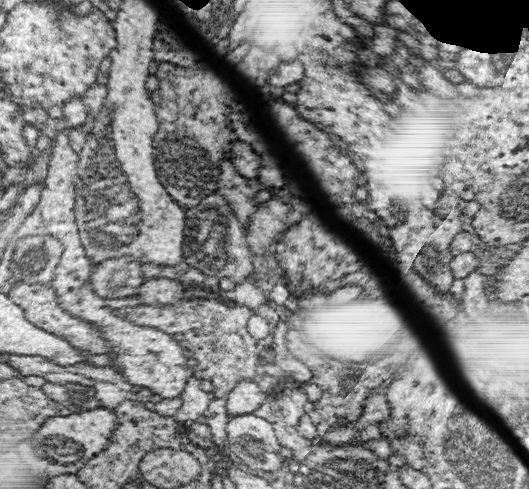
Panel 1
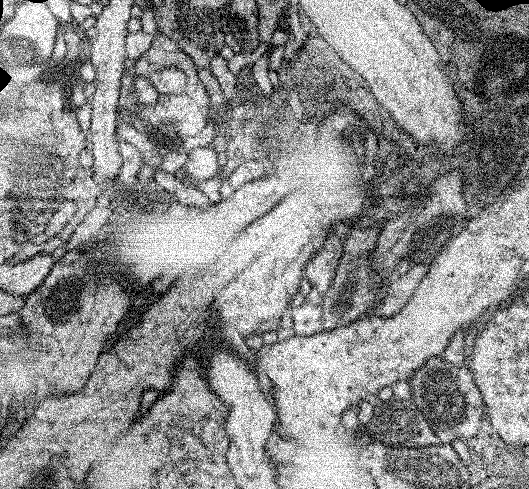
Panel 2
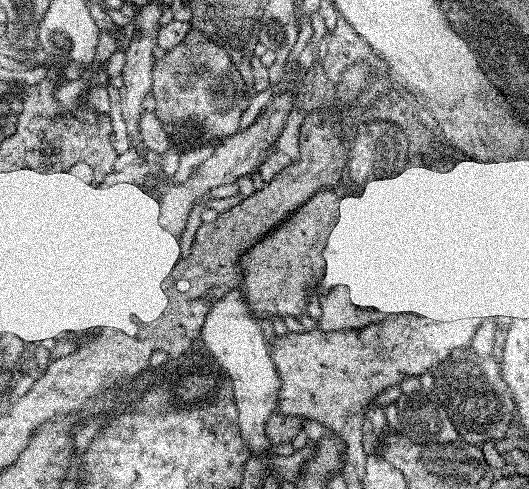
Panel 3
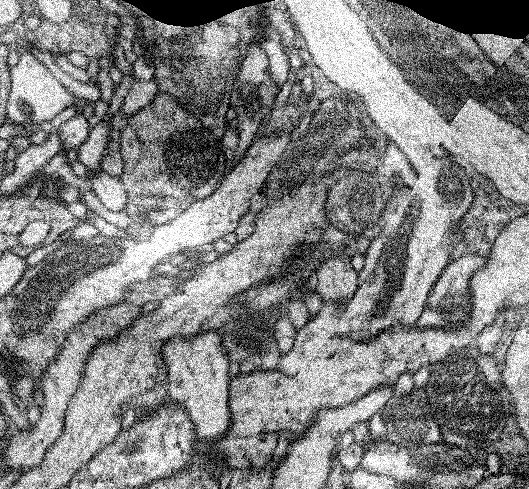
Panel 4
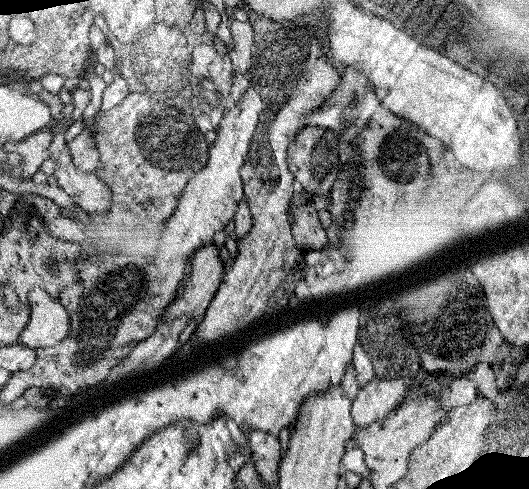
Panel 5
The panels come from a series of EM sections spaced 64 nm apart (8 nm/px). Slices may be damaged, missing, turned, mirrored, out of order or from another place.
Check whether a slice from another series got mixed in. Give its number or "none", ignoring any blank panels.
1

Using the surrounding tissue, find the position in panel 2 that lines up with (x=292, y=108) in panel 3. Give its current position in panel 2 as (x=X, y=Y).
(x=260, y=116)

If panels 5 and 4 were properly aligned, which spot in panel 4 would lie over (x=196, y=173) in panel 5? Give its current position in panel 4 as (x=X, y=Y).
(x=206, y=196)

